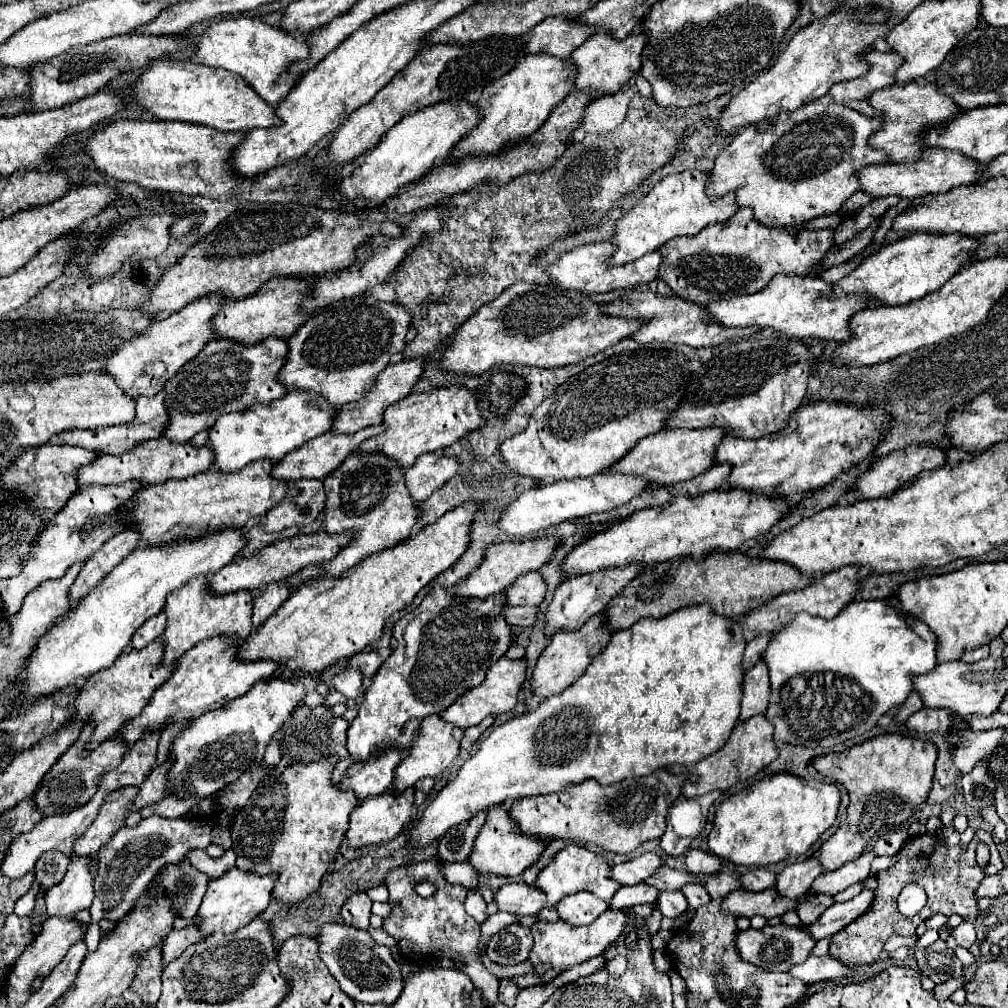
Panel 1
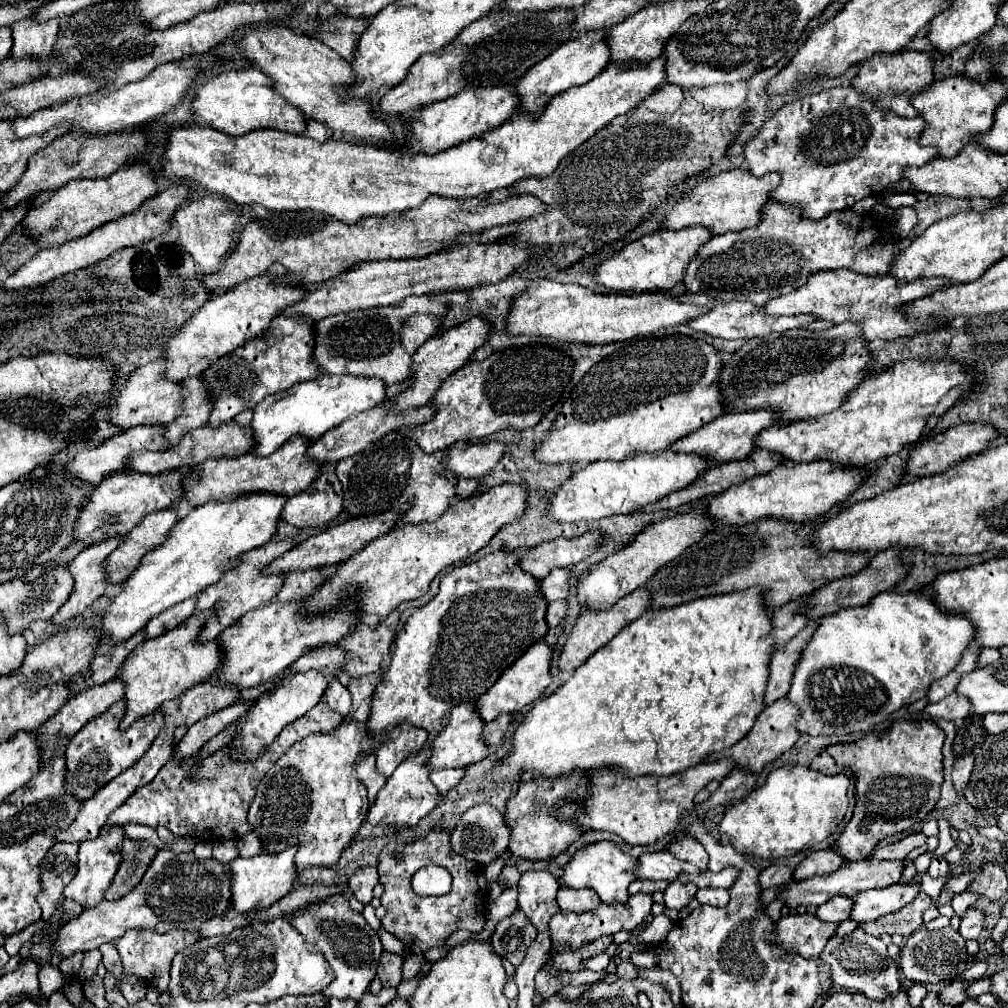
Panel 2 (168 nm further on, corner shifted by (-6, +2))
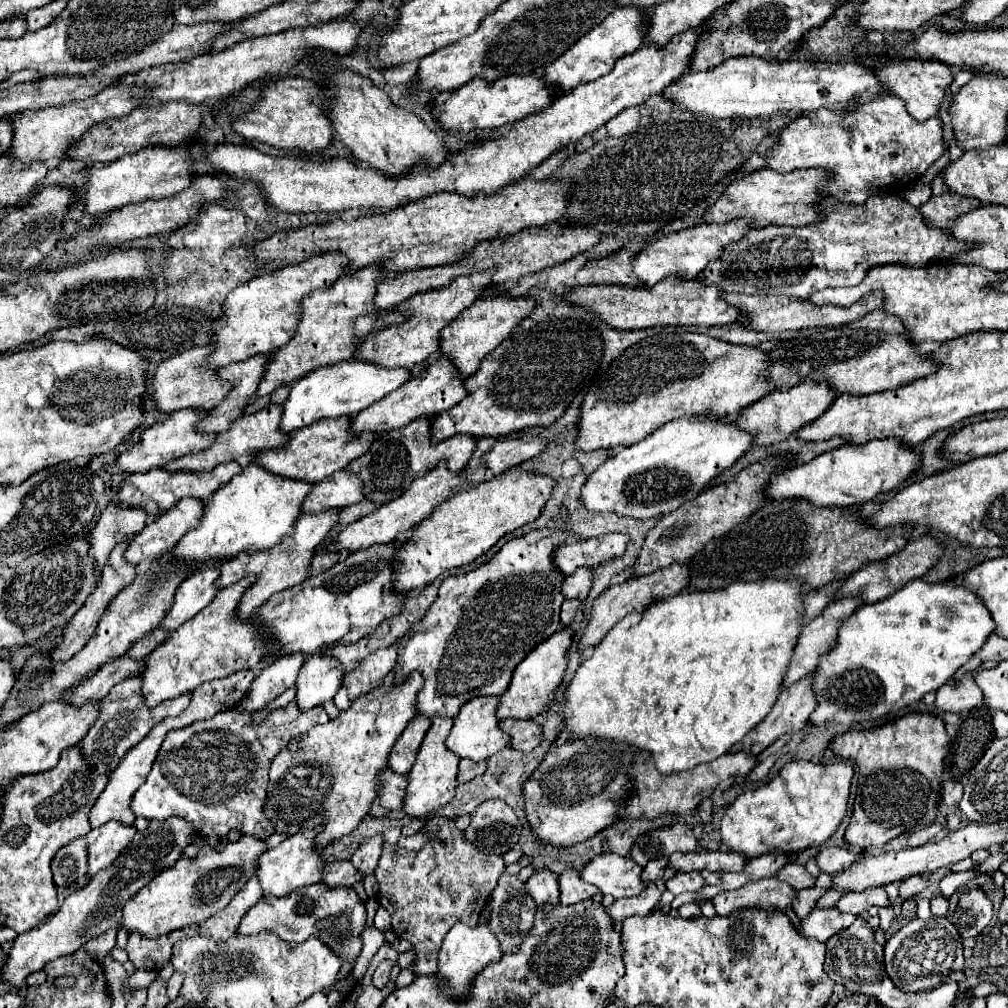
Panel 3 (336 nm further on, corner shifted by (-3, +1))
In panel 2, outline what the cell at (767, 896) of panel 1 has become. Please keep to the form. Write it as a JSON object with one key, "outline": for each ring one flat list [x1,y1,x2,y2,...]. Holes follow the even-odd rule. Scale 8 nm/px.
{"outline":[[865,858,859,862,845,862,843,868,831,872,829,876,815,876,803,882,791,882,783,888,783,892,779,894,779,898,789,906,789,908,803,908,803,906,821,906,827,900,831,900,833,896,849,896,855,898,855,894,863,892,863,890,871,890,871,888,887,888,891,884,897,884,903,870,907,866,907,860,873,860,873,858]]}

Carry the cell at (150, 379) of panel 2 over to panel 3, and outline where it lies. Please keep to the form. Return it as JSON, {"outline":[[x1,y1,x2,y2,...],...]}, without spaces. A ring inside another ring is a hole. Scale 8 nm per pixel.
{"outline":[[208,345,188,349,180,355,174,355,158,363,150,391,150,399,158,411,162,413,174,413,182,409,210,411,212,407,216,407,216,403,220,403,220,399,224,399,224,395,228,393,228,385,216,383,216,371,200,371,200,363,204,363,204,355,208,355]]}

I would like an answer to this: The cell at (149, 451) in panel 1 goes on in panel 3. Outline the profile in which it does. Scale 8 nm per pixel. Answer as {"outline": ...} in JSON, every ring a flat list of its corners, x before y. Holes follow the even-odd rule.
{"outline":[[268,405,268,409,262,409,254,415,242,415,230,425,228,431,216,435,216,441,212,443,212,447,208,447,200,453,190,453,190,455,178,457,178,459,166,463,162,469,164,471,212,471,212,467,226,463,226,461,238,461,242,467,248,467,248,463,252,461,252,455,256,451,280,447,280,443,288,441,288,435,280,435,280,431,276,431,276,423,280,423,280,405]]}

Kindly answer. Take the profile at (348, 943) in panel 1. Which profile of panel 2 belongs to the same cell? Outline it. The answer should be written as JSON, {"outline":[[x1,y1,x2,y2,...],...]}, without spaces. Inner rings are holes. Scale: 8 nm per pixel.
{"outline":[[335,894,321,904,311,904,305,910,297,912,289,922,303,934,303,938,307,938,323,952,325,960,335,972,335,980,323,990,323,994,327,998,359,1000,377,974,377,960,383,952,377,932,365,922,361,912,355,912,345,896]]}

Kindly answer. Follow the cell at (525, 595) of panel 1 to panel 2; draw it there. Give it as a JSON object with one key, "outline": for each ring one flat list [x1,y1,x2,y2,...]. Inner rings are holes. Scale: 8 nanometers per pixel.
{"outline":[[555,568,555,570,551,570,551,574,541,580,543,596,549,602,567,598,569,596,569,578,571,578,569,568]]}

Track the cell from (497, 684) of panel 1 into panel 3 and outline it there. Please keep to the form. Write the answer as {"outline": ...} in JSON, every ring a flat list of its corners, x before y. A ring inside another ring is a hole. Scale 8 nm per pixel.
{"outline":[[562,629,556,635,548,637,544,643,540,643,540,647,530,651,530,655,512,673,512,681,510,681,508,689,504,691,504,695,500,695,500,703,496,707,498,719,508,719,508,717,532,719,534,715,538,715,546,709,546,703,550,701,552,693,556,691,556,687,560,685,560,681,564,677,566,651,568,651,570,643,572,643,572,631]]}

